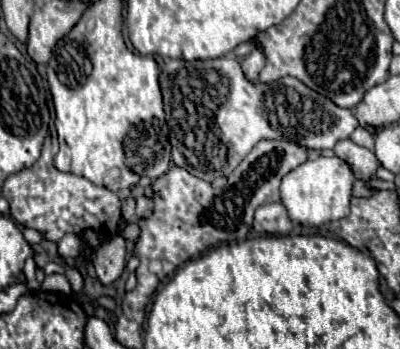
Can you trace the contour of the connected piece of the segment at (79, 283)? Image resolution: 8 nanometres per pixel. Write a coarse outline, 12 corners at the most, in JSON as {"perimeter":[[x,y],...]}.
{"perimeter":[[67,268],[67,276],[73,294],[83,288],[83,276],[77,268]]}

